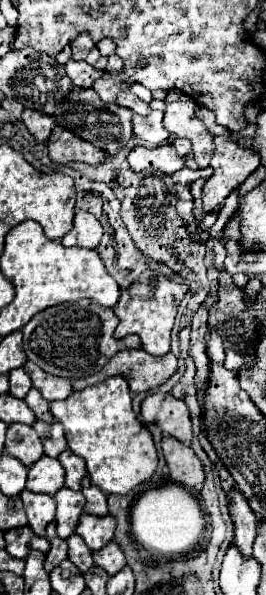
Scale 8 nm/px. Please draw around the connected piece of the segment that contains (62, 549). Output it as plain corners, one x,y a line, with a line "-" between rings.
53,521
47,525
47,535
45,535
45,537
47,537
49,543
51,543
51,549
49,549
47,557
45,557
45,571
49,573
55,565
59,565
59,563
67,557
67,543
57,537
57,533
55,533
55,523
53,523

